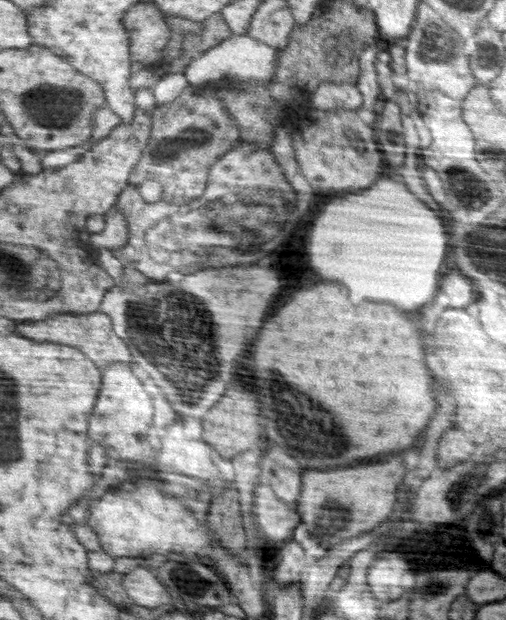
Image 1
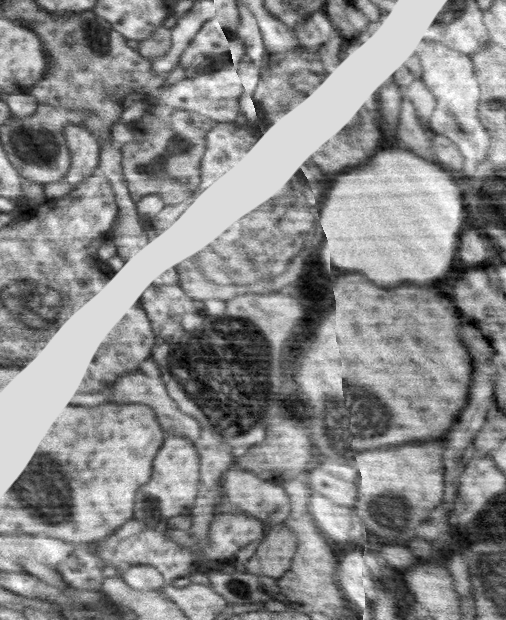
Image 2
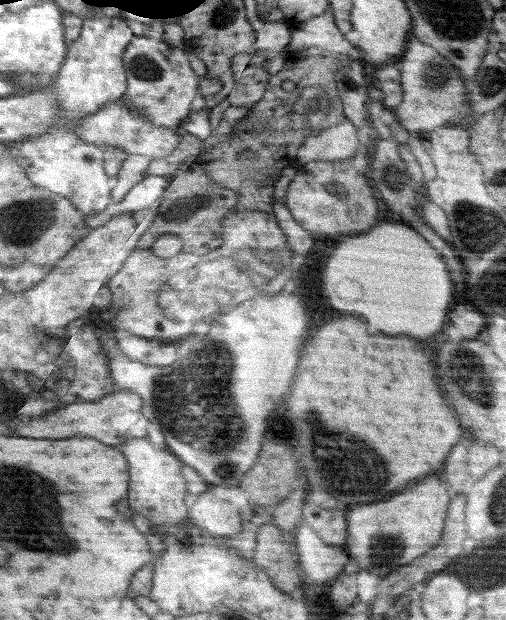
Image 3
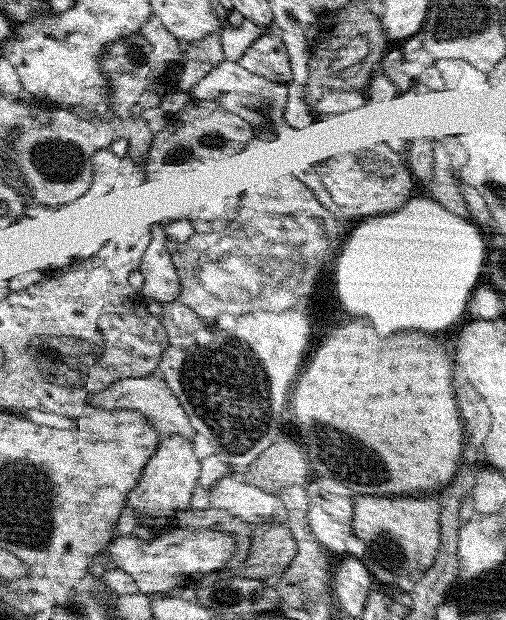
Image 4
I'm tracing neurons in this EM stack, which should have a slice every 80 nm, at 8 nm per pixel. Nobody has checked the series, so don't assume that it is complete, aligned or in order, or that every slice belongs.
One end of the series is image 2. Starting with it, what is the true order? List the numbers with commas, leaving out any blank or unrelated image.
2, 4, 1, 3

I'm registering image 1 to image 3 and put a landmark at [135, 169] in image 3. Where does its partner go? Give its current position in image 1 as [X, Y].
[166, 56]

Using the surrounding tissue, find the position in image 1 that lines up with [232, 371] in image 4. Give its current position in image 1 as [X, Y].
[179, 319]

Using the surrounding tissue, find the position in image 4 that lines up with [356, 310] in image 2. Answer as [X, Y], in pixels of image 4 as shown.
[357, 367]

